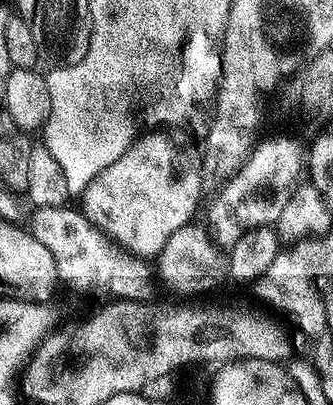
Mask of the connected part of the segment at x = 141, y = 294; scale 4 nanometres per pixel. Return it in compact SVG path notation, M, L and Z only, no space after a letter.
M64 205L37 207L33 213L30 225L34 236L53 253L64 283L92 287L124 300L149 301L153 297L151 270L138 264L132 256L119 255L109 248L102 234L91 227L82 211Z

